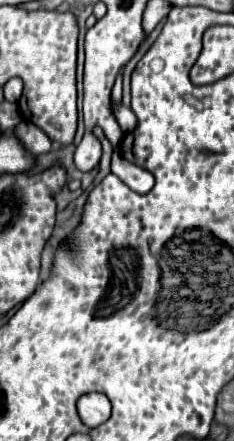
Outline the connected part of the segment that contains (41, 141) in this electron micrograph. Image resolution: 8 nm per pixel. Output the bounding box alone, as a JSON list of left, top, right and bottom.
[16,122,52,154]

